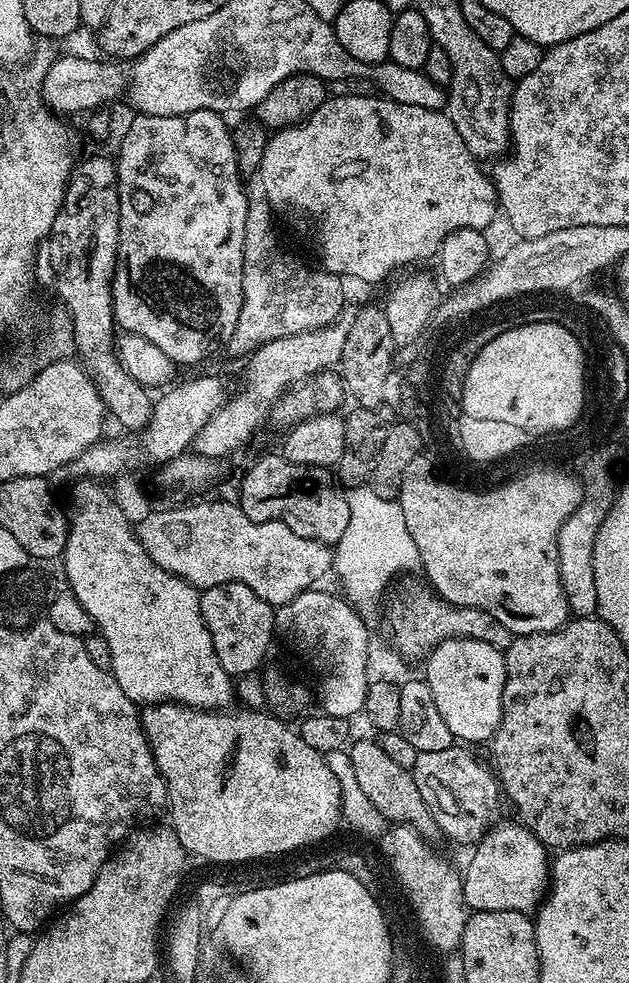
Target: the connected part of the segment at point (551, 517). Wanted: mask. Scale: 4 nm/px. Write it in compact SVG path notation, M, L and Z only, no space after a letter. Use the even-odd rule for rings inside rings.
M528 470L512 488L503 488L500 493L492 496L468 496L459 491L457 487L438 488L438 490L404 488L404 503L400 505L400 509L402 518L406 518L406 530L410 530L410 538L414 538L414 546L420 555L419 567L424 568L425 574L428 575L427 583L435 595L441 596L449 604L461 610L470 608L486 610L486 614L494 614L494 618L498 618L498 622L502 622L502 626L506 626L506 630L510 630L516 636L529 636L539 632L558 630L564 627L570 619L566 594L562 590L562 578L558 574L558 534L562 530L562 522L566 522L566 518L570 514L574 514L574 510L582 502L583 497L584 486L579 480L560 476L555 472L533 475Z

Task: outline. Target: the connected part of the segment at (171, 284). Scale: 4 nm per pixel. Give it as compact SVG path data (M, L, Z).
M198 110L191 112L185 116L145 116L143 114L133 115L133 120L129 122L128 129L124 132L124 141L120 144L120 156L115 157L116 161L116 189L120 195L120 245L118 246L118 254L116 255L116 279L112 282L112 309L116 315L117 325L124 332L133 332L142 338L146 338L146 342L154 342L154 346L158 346L158 350L162 350L166 354L166 358L170 358L178 366L184 364L196 364L199 360L207 358L211 352L216 352L220 347L227 345L234 334L234 326L238 326L238 314L242 314L242 276L244 266L244 235L246 234L246 218L248 217L248 206L250 196L244 193L245 181L240 175L240 167L238 166L238 158L236 157L236 144L232 141L233 129L228 128L228 124L223 115L219 112L211 112L210 110Z

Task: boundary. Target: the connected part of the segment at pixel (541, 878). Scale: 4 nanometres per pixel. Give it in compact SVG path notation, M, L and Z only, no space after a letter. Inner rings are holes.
M519 822L495 828L496 825L475 845L472 860L464 870L464 903L479 912L512 909L533 913L543 903L550 884L548 849Z

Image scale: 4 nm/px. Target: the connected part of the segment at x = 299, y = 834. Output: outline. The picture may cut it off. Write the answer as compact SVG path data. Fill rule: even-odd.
M152 702L148 709L140 712L140 723L148 736L148 744L156 758L156 765L160 768L164 780L168 783L168 808L172 812L171 827L175 828L178 838L182 842L185 853L201 856L204 862L229 864L241 862L247 856L259 856L264 852L280 851L283 848L292 848L295 844L304 844L305 841L316 840L330 830L341 827L341 812L337 809L337 784L332 779L331 772L324 768L322 753L308 746L301 738L295 727L287 728L285 721L275 714L264 710L197 710L185 708L182 704L171 702Z

